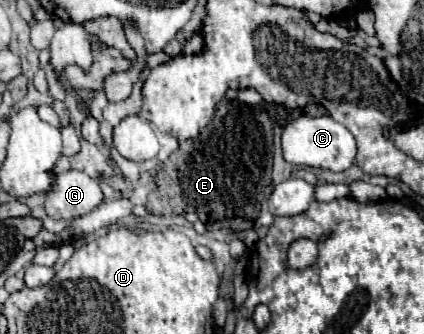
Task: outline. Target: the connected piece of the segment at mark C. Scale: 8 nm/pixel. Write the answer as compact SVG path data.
M300 116L294 122L288 122L282 130L282 150L284 160L294 166L308 166L308 168L326 168L332 172L348 170L356 162L356 140L350 130L338 124L332 116Z

